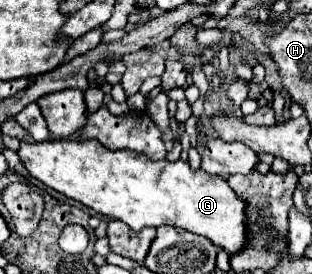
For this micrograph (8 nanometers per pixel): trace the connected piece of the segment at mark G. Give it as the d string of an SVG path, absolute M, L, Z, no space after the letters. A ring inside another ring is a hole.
M93 139L23 141L17 153L35 179L109 219L123 221L133 231L173 225L207 237L229 255L237 255L245 247L247 203L233 193L223 177L207 175L201 169L191 171L187 161L153 161L147 155L133 151L109 151Z

